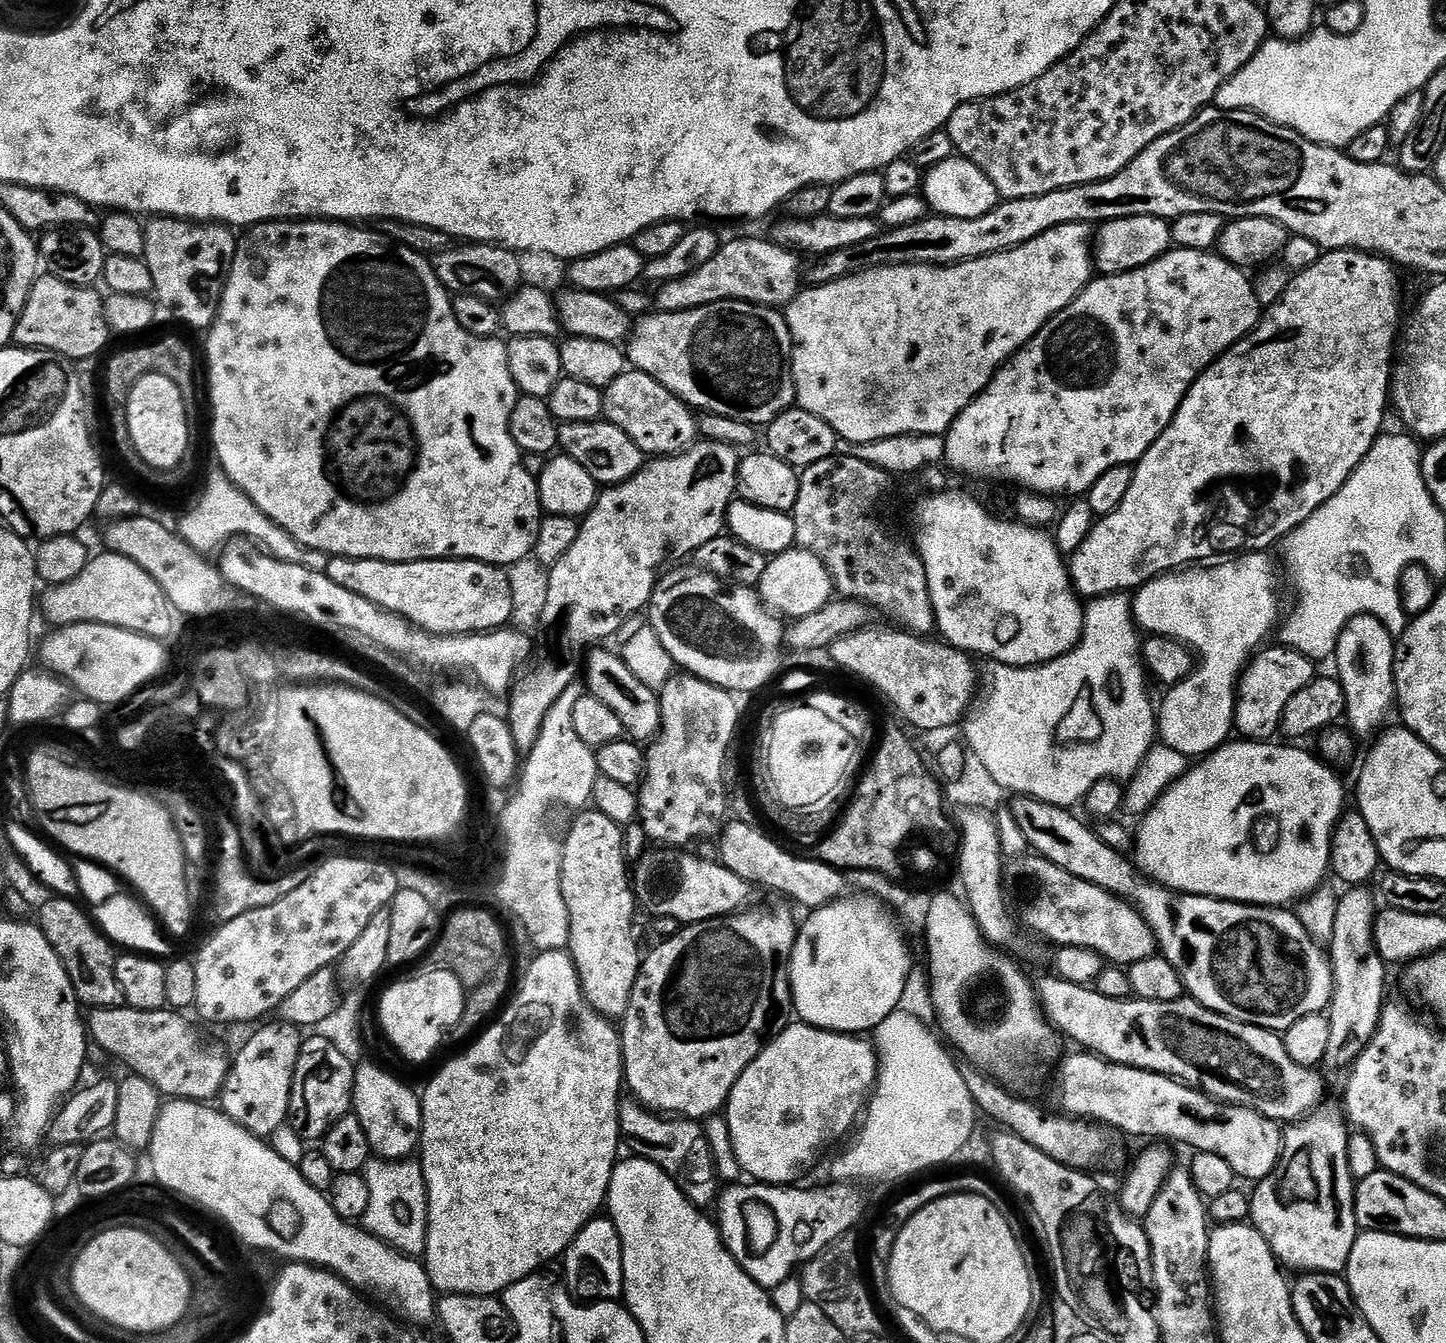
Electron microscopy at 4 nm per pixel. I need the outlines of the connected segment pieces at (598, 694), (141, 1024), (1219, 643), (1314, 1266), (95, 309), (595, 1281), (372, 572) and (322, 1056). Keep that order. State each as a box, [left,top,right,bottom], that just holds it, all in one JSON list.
[[587,650,661,746],[90,1004,231,1103],[1131,550,1280,693],[1250,1111,1358,1274],[15,274,110,362],[563,1218,624,1302],[327,556,512,636],[288,1037,354,1141]]

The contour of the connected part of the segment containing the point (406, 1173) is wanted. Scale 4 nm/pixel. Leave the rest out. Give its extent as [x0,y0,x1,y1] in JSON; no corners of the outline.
[362,1158,428,1258]

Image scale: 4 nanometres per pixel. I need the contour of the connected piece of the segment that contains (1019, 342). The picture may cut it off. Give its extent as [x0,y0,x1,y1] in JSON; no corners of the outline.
[786,224,1094,445]

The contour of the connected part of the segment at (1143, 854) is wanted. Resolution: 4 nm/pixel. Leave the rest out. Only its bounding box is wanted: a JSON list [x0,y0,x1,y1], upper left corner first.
[1134,742,1345,908]

